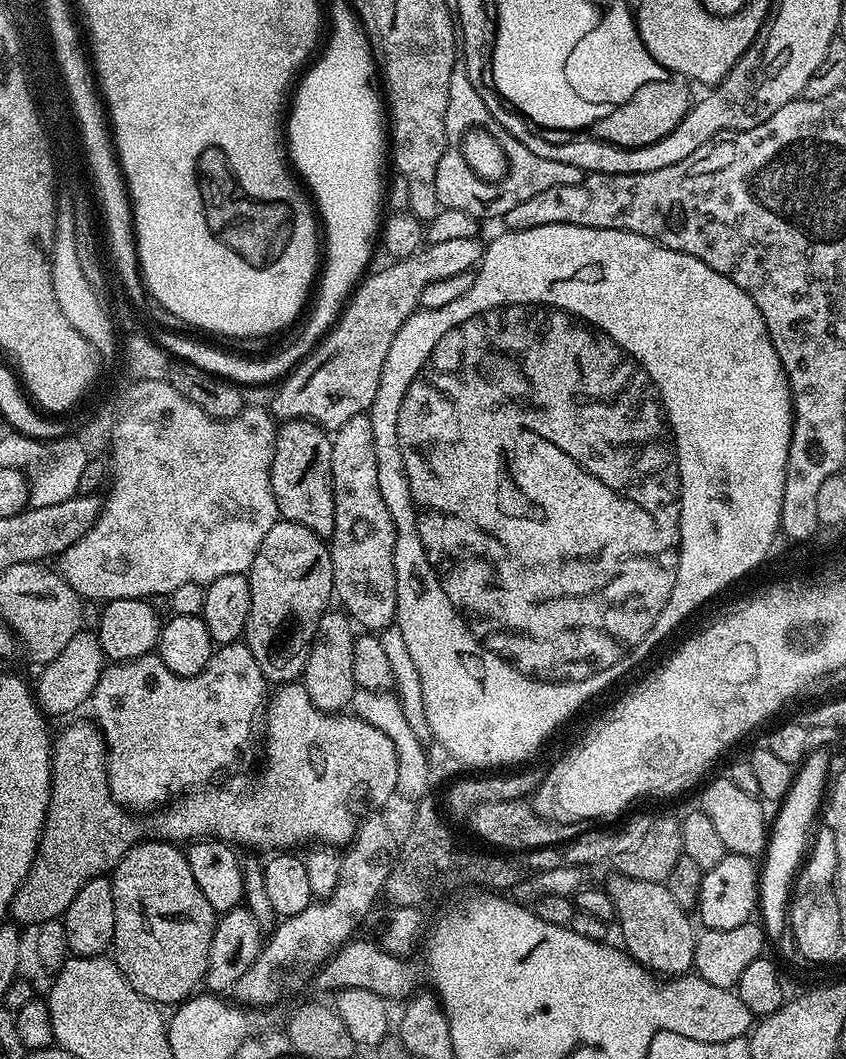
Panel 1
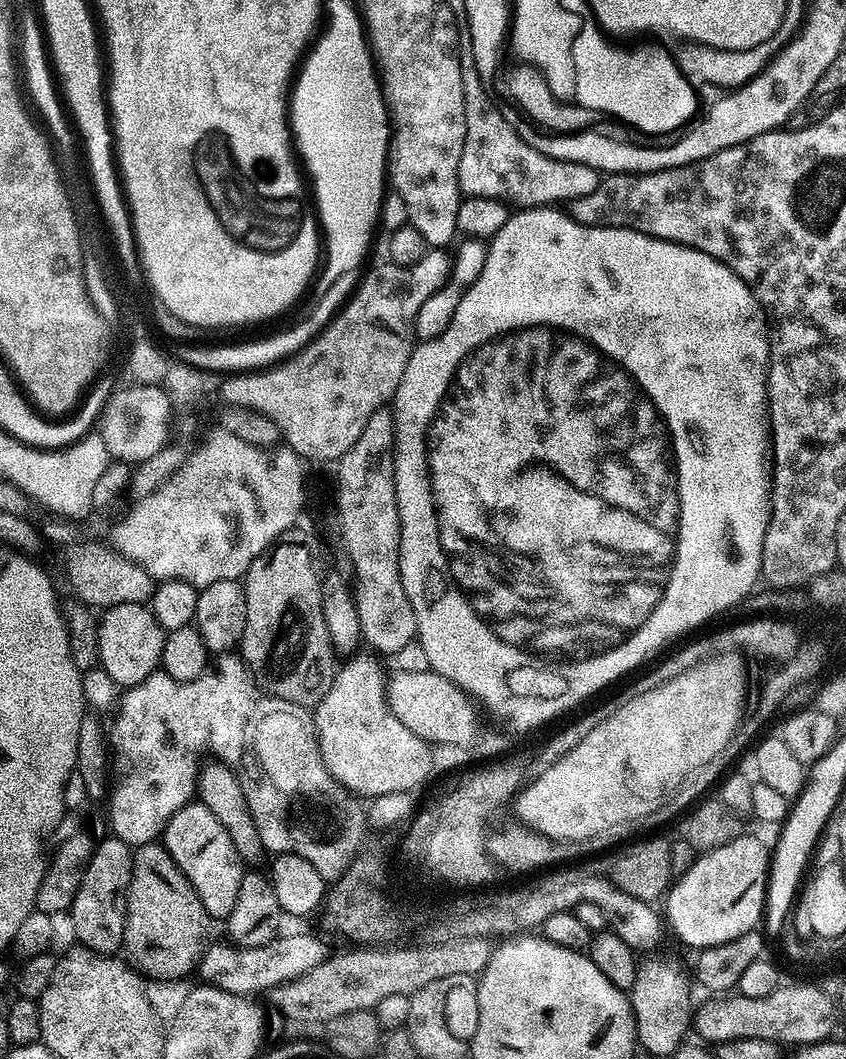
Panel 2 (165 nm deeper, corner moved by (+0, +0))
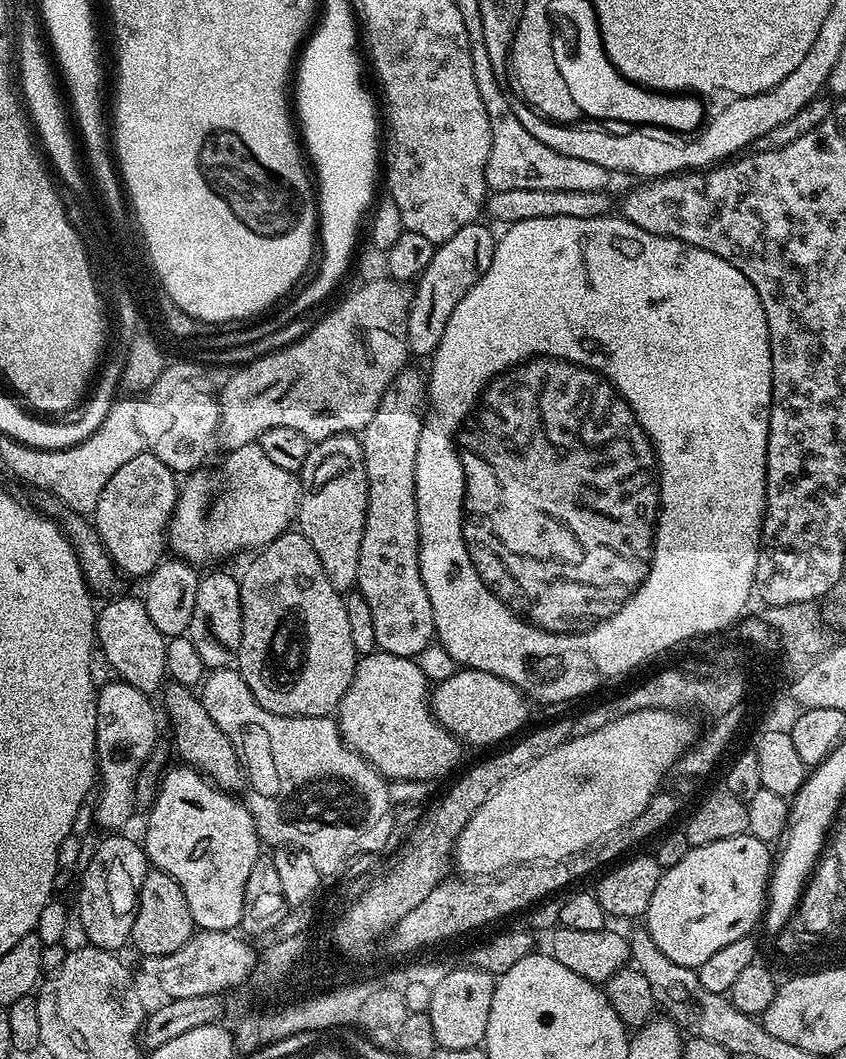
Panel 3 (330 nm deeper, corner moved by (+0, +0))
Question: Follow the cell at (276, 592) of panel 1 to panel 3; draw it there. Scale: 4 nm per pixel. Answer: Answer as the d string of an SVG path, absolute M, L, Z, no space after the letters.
M283 532L255 553L244 576L239 577L242 598L242 642L235 667L266 710L283 716L327 716L335 713L356 673L357 652L351 642L345 597L330 586L314 546L303 532Z

